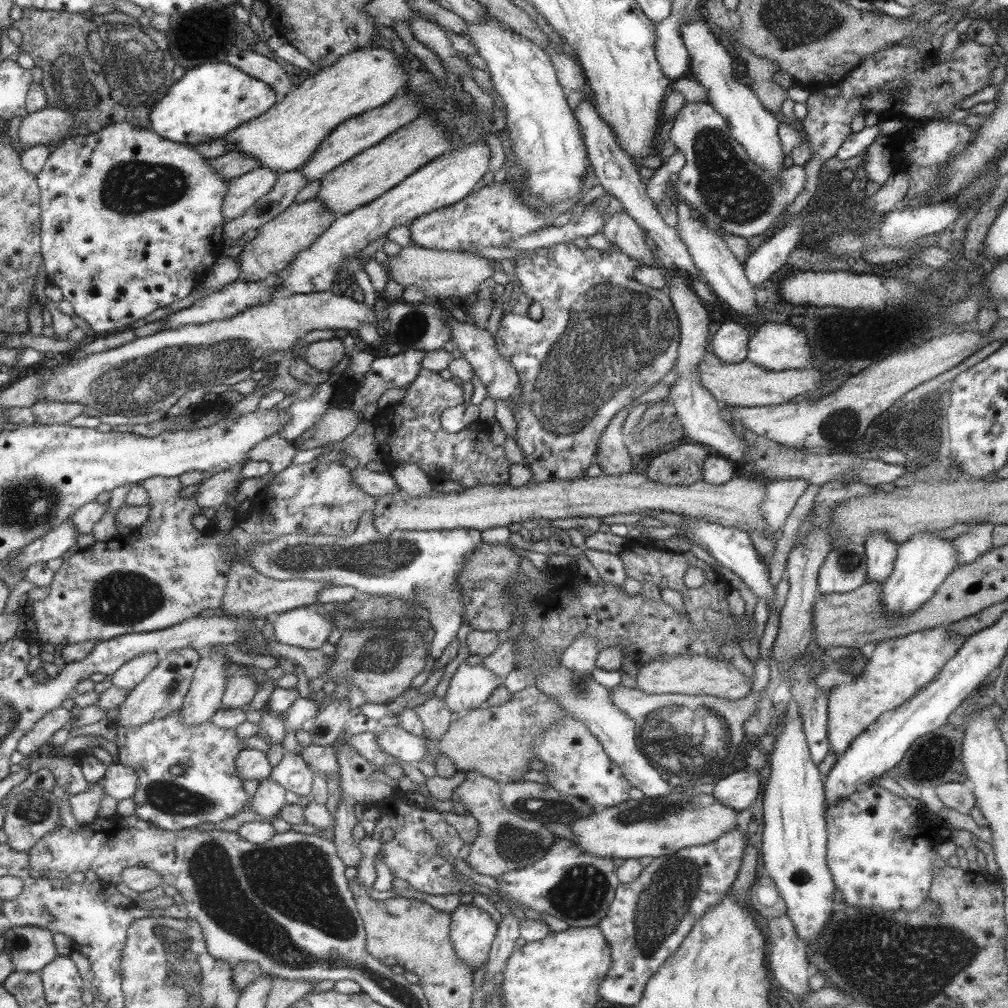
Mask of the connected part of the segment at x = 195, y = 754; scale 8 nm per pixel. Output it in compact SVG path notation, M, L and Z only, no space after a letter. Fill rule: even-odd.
M179 710L145 722L139 728L119 726L116 744L118 762L129 766L138 777L135 794L135 815L143 821L165 831L183 831L202 825L203 822L218 824L234 816L245 806L247 794L241 788L238 773L235 772L235 759L241 749L245 748L245 740L237 738L234 729L223 729L215 726L211 718L195 726L183 726L179 722Z

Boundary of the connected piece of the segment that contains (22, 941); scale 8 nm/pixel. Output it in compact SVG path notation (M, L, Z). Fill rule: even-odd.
M20 926L5 934L5 950L15 964L17 972L41 972L59 955L53 932L37 926Z

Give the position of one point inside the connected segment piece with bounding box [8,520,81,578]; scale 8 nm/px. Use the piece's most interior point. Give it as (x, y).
(55, 544)

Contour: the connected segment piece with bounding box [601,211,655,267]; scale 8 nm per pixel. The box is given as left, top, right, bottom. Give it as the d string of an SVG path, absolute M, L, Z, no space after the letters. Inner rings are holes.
M625 212L607 214L601 224L602 235L627 256L635 258L641 267L655 267L653 253L645 243L643 228Z

